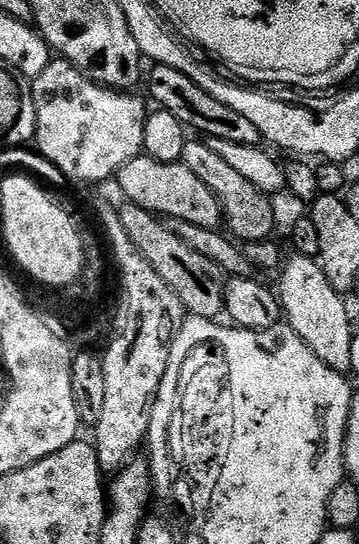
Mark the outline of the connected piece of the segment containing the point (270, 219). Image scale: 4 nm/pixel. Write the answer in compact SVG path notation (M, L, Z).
M189 139L186 143L182 164L190 167L190 171L194 171L194 175L198 175L198 179L202 179L202 183L206 183L210 191L214 191L224 212L223 224L226 229L228 225L227 232L244 243L269 240L273 236L272 228L276 225L276 209L268 202L271 201L269 194L258 191L254 183L249 183L240 172L234 171L234 167L228 166L215 151L210 151L210 147L203 140L196 140L200 139Z

